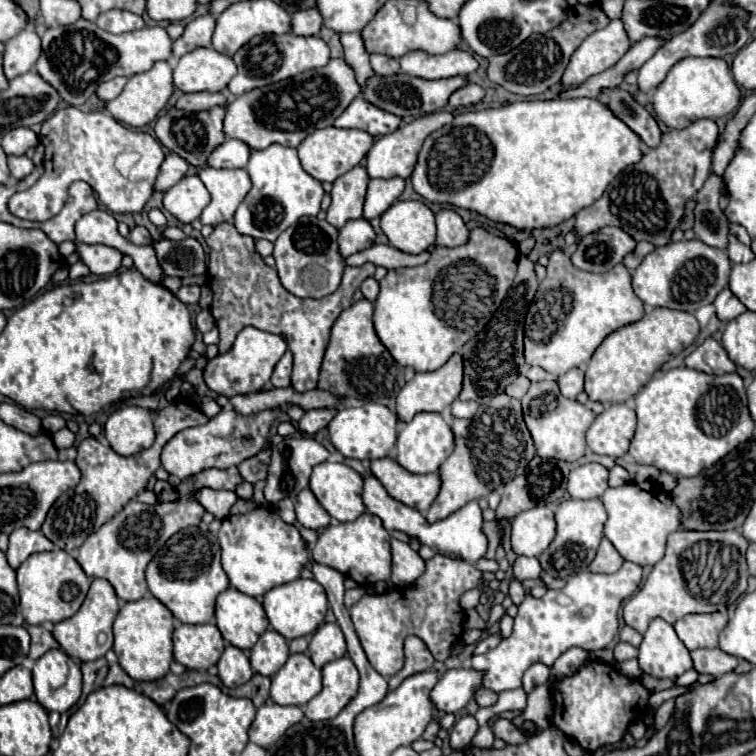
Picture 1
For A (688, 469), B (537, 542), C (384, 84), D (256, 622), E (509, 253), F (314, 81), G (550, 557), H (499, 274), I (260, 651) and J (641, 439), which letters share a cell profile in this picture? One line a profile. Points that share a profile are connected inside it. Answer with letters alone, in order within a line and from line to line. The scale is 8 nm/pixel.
A J
B
C
D
E H
F
G
I

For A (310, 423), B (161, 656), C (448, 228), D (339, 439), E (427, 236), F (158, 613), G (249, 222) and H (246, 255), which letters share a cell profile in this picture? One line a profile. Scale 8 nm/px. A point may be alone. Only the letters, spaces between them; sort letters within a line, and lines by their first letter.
A
B F
C
D
E
G
H

